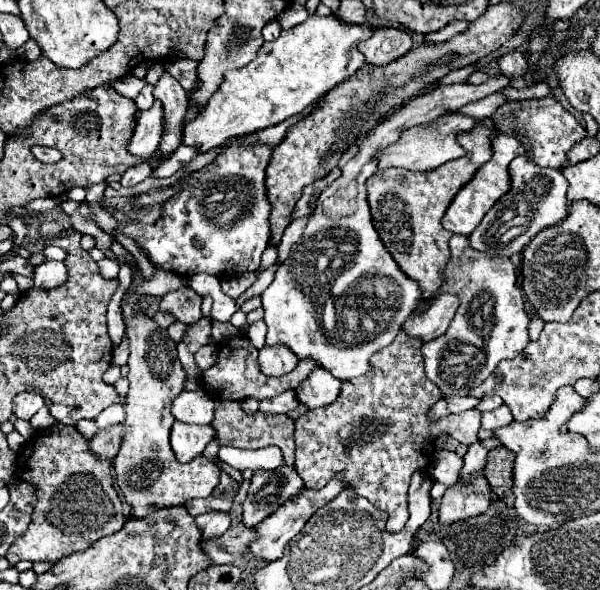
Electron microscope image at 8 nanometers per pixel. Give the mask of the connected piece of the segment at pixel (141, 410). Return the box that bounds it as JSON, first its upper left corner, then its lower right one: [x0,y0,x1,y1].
[112,293,220,517]

